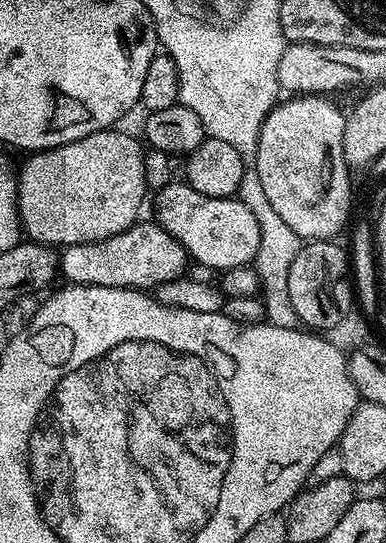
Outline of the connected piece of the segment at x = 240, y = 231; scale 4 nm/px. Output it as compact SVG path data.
M174 179L153 196L155 222L178 239L189 258L223 272L230 267L251 264L261 238L258 219L238 197L212 197L194 190L187 181Z

